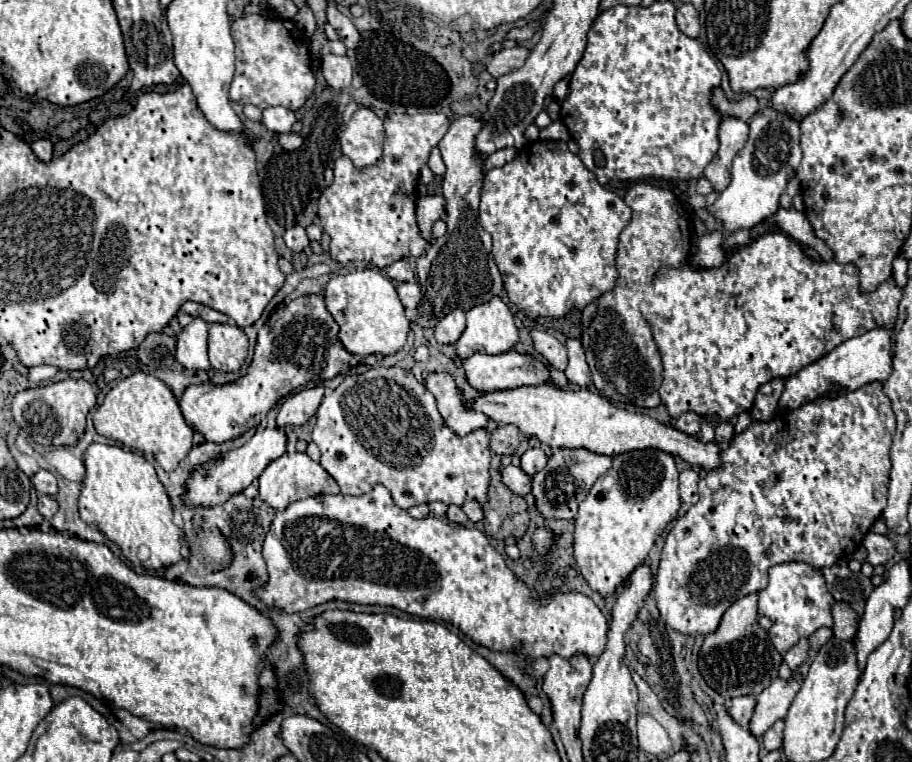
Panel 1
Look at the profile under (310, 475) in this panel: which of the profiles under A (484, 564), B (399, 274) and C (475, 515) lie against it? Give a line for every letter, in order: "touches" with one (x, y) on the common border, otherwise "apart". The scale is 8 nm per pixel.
A: touches (306, 498)
B: apart
C: apart

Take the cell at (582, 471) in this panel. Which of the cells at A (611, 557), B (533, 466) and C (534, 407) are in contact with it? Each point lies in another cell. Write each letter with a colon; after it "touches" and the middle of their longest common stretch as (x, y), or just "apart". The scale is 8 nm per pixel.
A: touches (592, 486)
B: touches (541, 469)
C: touches (586, 449)

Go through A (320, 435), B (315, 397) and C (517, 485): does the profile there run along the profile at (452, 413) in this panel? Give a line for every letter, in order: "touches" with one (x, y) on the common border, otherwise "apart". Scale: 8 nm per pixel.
A: touches (442, 416)
B: apart
C: apart

